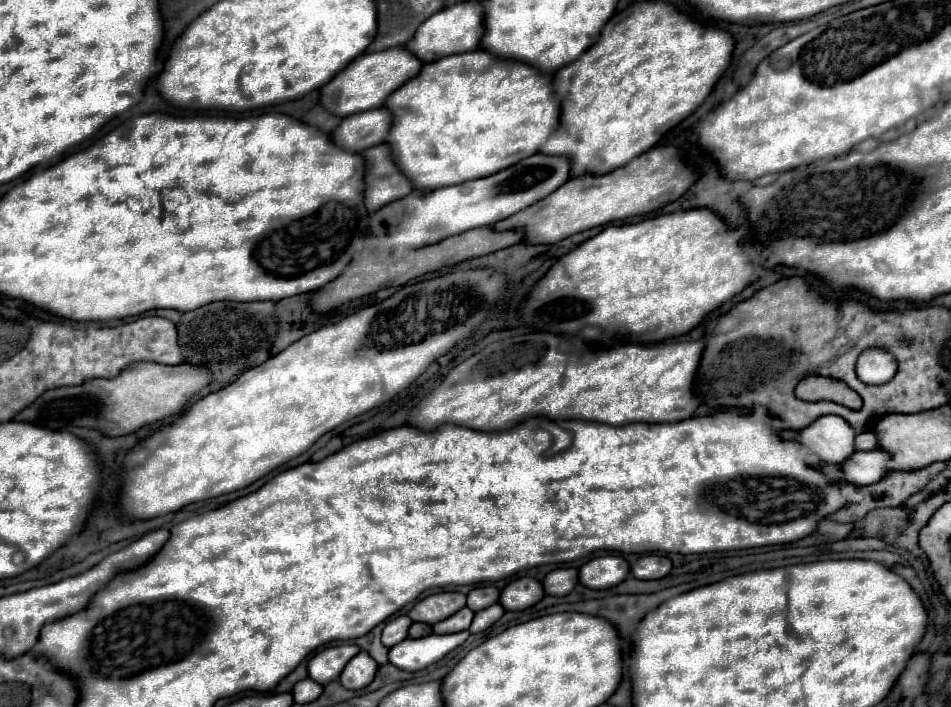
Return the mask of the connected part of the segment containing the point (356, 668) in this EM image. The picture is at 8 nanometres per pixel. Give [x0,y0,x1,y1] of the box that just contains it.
[340,651,378,689]

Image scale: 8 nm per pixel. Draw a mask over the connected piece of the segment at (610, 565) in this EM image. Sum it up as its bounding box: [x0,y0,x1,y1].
[580,555,630,589]

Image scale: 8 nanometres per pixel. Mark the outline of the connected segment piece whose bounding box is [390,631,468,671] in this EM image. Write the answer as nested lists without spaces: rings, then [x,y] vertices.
[[[468,631],[452,635],[428,635],[420,639],[404,639],[402,643],[390,649],[390,663],[404,671],[420,671],[442,659],[458,645],[462,645],[466,637]]]

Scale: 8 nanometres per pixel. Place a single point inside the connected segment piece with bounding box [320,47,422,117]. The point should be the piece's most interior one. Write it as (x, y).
(365, 84)

